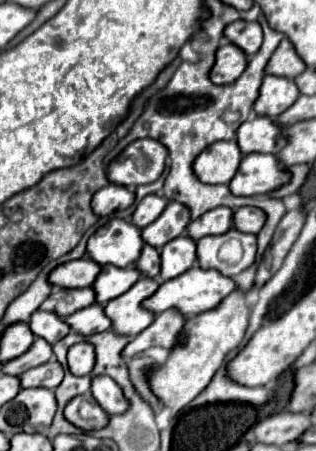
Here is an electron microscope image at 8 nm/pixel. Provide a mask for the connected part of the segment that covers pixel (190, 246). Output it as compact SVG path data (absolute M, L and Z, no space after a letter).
M178 236L160 250L160 278L170 280L186 272L196 262L196 242L188 236Z

